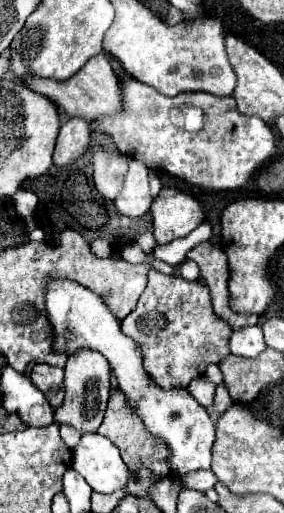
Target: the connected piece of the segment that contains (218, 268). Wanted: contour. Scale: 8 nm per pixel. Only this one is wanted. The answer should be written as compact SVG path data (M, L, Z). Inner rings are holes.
M202 242L200 246L188 250L188 258L198 264L200 276L204 278L204 284L210 288L214 314L220 320L228 322L234 330L258 324L256 316L242 316L228 308L228 260L224 250L212 246L210 242Z

